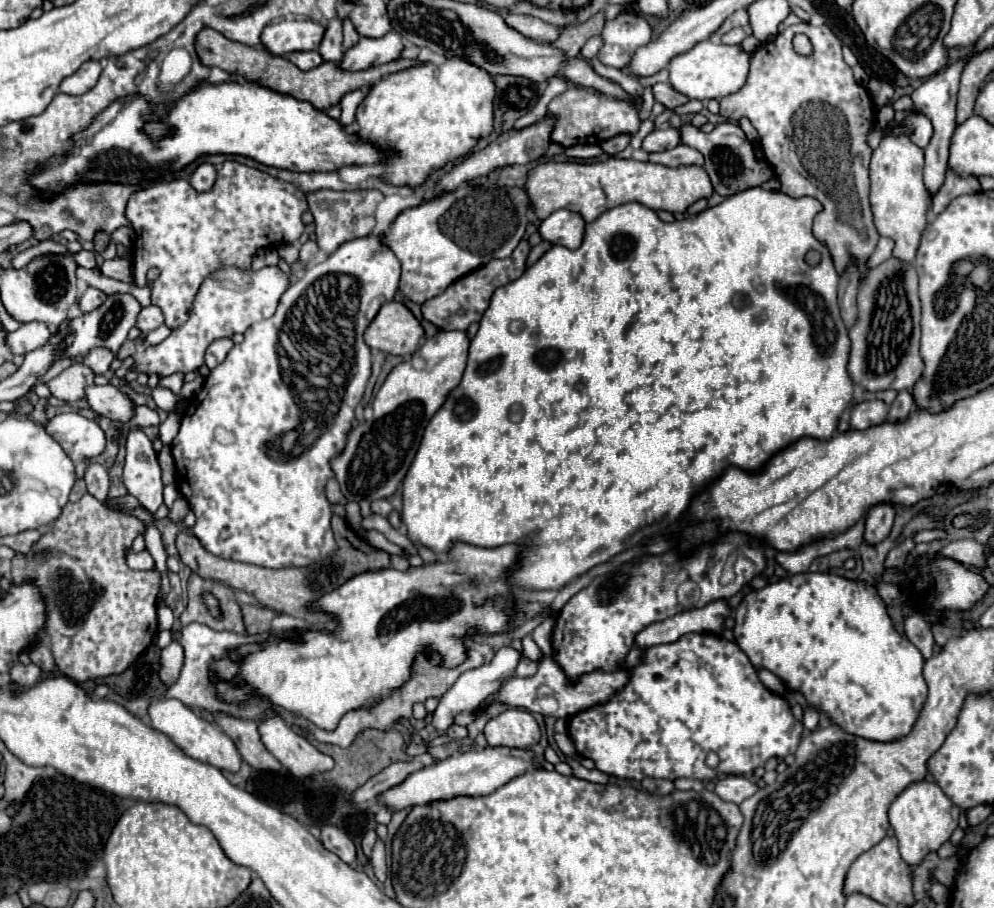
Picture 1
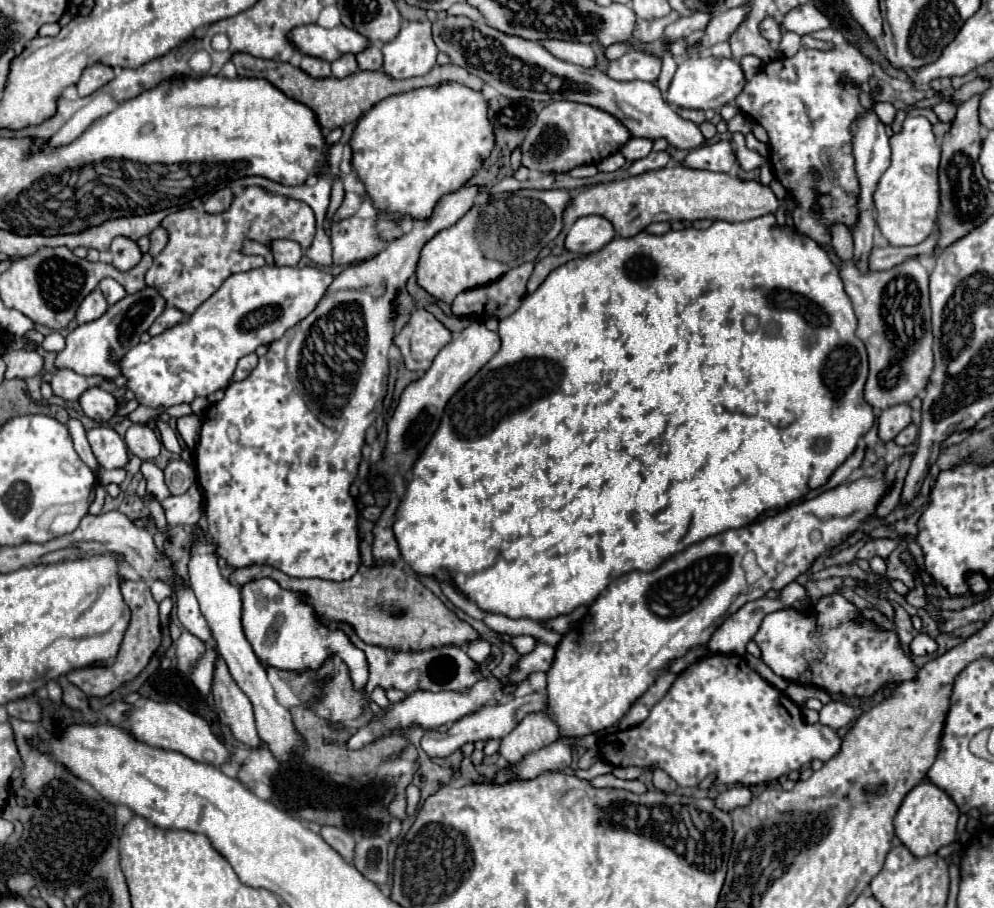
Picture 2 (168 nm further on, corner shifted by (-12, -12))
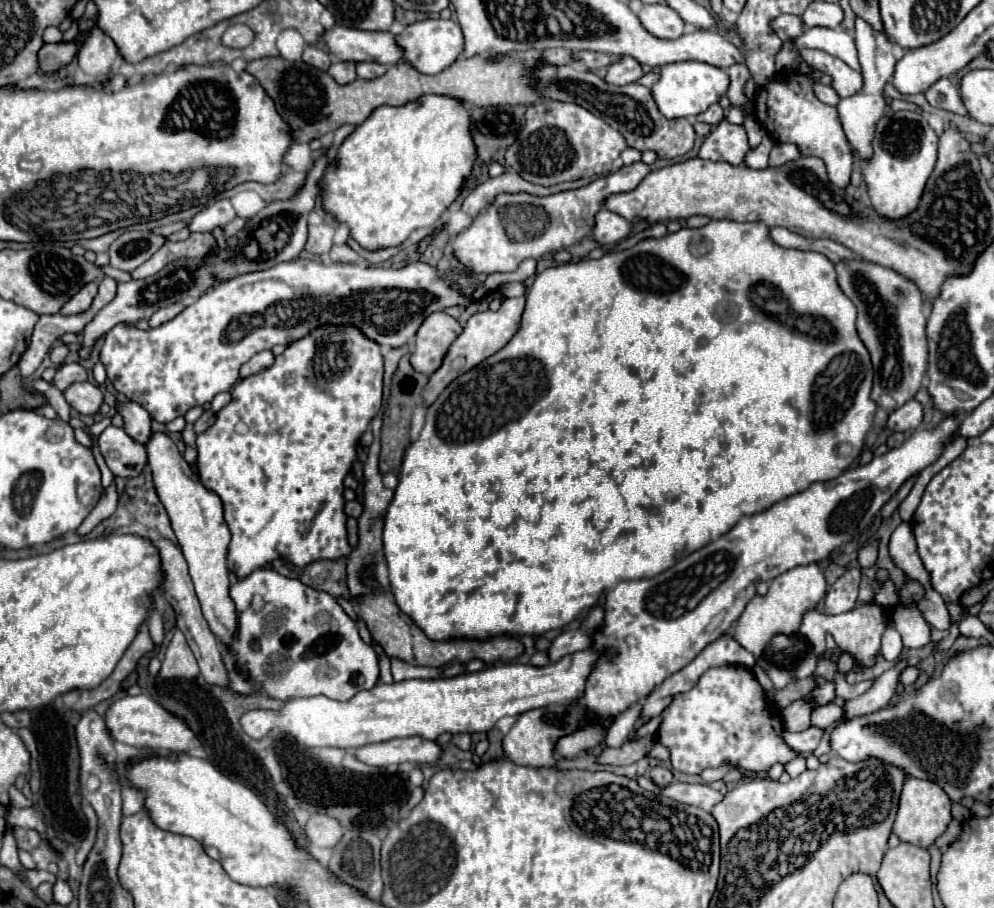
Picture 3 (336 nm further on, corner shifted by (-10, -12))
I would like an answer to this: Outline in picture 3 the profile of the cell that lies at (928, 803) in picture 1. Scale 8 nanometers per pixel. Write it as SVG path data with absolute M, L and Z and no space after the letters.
M906 777L904 789L900 795L896 821L894 821L894 833L900 837L900 841L906 841L918 847L928 847L934 843L936 837L940 837L946 831L952 819L950 805L952 805L950 797L944 793L944 789L940 789L940 785L932 781L916 779L916 777Z

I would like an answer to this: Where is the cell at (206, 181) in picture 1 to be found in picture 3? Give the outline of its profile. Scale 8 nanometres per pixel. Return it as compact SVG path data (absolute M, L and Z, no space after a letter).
M220 199L214 205L202 209L198 215L194 215L194 219L190 221L188 229L192 233L204 233L204 231L212 231L214 227L222 227L228 221L232 221L236 217L236 211L230 203L230 199Z

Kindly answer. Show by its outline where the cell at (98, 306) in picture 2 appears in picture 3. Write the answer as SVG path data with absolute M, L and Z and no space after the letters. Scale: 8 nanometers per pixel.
M94 281L88 283L88 285L84 285L84 289L80 289L80 291L68 301L68 305L64 305L64 309L60 309L60 313L62 313L62 315L76 315L76 313L86 311L86 309L92 305L92 299L94 299L96 291L98 291L98 285L96 285Z

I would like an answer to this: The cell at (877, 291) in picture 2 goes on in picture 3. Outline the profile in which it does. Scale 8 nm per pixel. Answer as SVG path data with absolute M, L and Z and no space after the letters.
M842 259L836 263L838 285L850 297L858 309L858 335L870 351L874 365L874 387L872 399L878 403L882 395L890 395L896 407L914 399L922 385L922 377L928 361L926 345L926 311L922 305L922 293L916 285L906 281L896 271L864 261L864 259Z

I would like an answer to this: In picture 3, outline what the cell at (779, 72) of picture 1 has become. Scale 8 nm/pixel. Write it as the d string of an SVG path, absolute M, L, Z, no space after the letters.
M790 71L788 75L780 77L778 81L770 81L758 91L758 97L754 101L756 119L762 121L764 129L780 143L796 143L802 151L802 155L814 155L820 157L828 169L828 177L832 185L848 187L850 173L852 173L852 153L850 143L842 131L842 123L838 117L838 111L822 101L816 99L812 85L820 73L814 71L814 75L800 75Z

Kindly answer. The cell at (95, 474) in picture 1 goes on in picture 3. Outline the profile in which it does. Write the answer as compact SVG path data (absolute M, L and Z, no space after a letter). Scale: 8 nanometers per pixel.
M36 379L28 389L42 393L42 395L48 399L48 403L58 411L58 417L60 417L62 421L68 421L68 417L70 417L70 405L68 405L66 399L62 397L62 391L60 391L60 389L56 389L52 383L48 383L48 381L44 381L44 379Z

